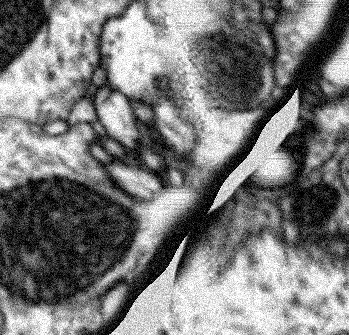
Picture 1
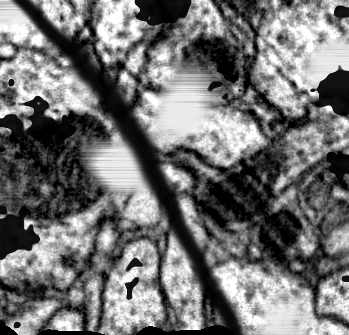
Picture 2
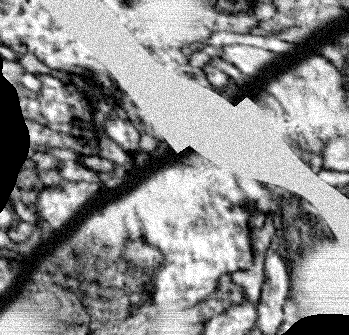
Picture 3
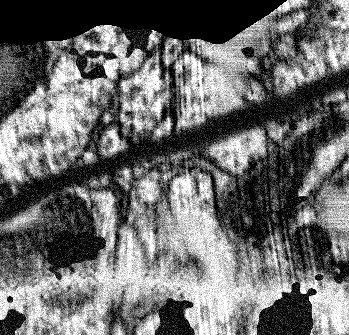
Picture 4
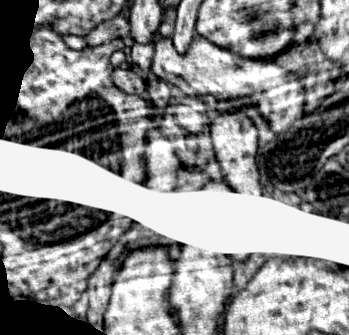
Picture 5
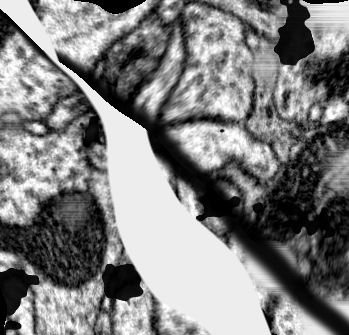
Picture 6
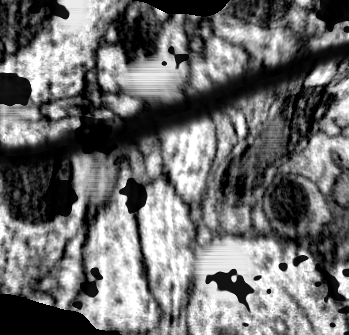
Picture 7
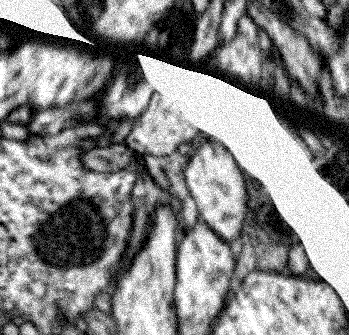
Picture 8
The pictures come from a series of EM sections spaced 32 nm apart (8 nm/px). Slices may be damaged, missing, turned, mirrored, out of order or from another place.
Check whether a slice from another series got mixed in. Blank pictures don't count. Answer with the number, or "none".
3

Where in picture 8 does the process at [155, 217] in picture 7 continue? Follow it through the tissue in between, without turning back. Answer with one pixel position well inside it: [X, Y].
[205, 266]

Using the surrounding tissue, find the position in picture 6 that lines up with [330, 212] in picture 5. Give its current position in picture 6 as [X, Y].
[331, 267]

